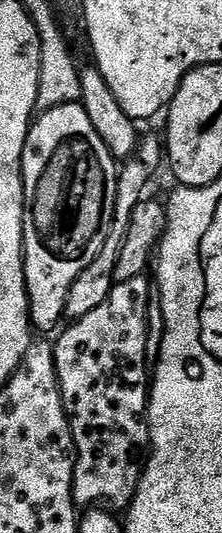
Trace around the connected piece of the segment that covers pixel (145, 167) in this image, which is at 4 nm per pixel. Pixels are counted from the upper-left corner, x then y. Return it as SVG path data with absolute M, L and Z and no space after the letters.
M144 136L140 140L139 148L135 150L135 155L122 162L117 179L117 199L113 211L113 223L109 223L109 235L101 251L97 251L97 259L93 259L93 263L89 263L89 267L85 267L85 271L81 271L81 275L77 275L77 279L73 279L69 287L69 295L65 299L65 317L68 322L79 321L85 315L89 315L89 311L97 311L97 307L105 303L109 291L116 285L113 279L113 267L117 263L117 255L121 255L121 243L125 243L125 231L129 231L129 219L141 198L146 194L143 192L146 191L147 184L151 181L151 172L159 164L162 166L164 161L164 142L160 138L158 141L155 137Z

